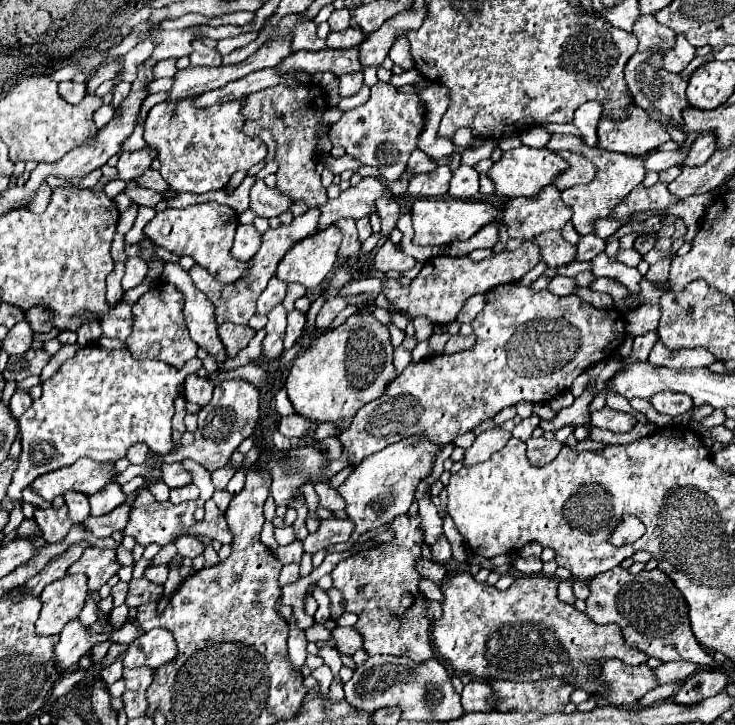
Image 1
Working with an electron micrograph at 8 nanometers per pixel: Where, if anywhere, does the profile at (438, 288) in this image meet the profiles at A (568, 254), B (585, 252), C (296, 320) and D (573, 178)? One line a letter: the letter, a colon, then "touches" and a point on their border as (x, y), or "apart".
A: touches (538, 247)
B: apart
C: apart
D: apart

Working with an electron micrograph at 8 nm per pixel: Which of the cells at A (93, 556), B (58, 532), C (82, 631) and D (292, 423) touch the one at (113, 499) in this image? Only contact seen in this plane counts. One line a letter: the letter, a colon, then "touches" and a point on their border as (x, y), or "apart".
A: apart
B: apart
C: apart
D: apart

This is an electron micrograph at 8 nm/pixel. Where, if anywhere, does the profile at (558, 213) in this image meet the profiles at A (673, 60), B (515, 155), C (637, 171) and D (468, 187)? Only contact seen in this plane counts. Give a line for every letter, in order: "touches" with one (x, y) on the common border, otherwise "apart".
A: apart
B: touches (531, 197)
C: touches (567, 204)
D: apart

